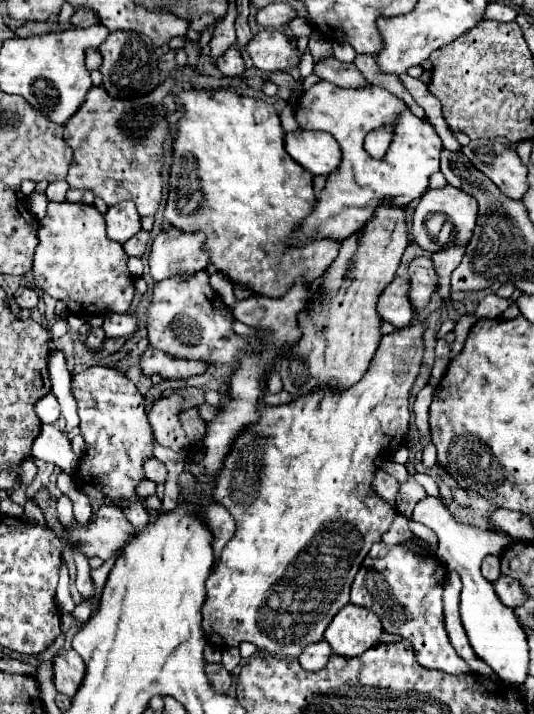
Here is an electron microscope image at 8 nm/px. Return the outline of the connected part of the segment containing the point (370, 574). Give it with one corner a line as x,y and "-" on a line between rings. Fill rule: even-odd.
375,543
367,553
355,581
351,585
351,603
371,609
379,615
383,629
391,635
399,635
415,647
417,661
427,669
445,671
451,675
469,673
469,667
455,649
451,649
449,635
443,619
443,577
437,575
441,563
421,553
415,553
407,545

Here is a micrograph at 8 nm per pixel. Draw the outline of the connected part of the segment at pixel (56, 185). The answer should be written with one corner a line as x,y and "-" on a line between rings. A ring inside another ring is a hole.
53,181
49,183
47,187
47,201
63,201
65,199
65,193
67,193
69,185
65,181

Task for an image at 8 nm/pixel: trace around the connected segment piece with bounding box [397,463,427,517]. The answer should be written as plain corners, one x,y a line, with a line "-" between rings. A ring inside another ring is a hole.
407,463
405,467
409,469
411,479
405,481
405,483
401,483
401,491
399,491
399,495
397,495
397,509
399,509
399,513
403,513
405,517
411,517
411,511
413,511
415,503
421,501
421,499
425,499
427,493
425,493
425,489
413,479
413,473
415,473
413,463

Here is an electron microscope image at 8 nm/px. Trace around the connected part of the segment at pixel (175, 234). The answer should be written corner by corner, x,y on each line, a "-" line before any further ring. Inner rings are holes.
175,227
163,231
151,245
149,271
155,281
163,281
173,275
191,277
205,271
209,255
203,251
205,233
183,233

